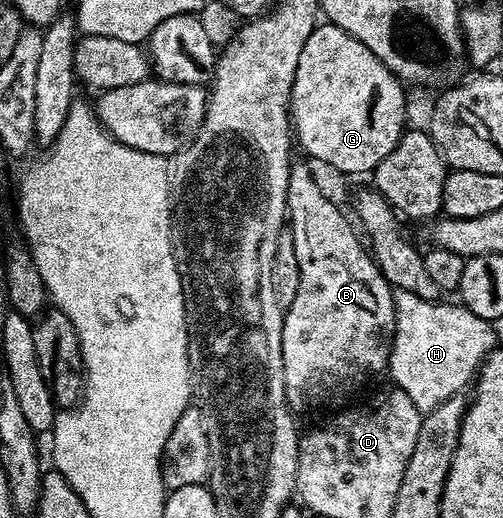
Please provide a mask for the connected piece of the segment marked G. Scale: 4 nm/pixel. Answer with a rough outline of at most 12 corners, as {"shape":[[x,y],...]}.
{"shape":[[338,26],[306,38],[294,140],[371,173],[406,131],[401,81]]}

